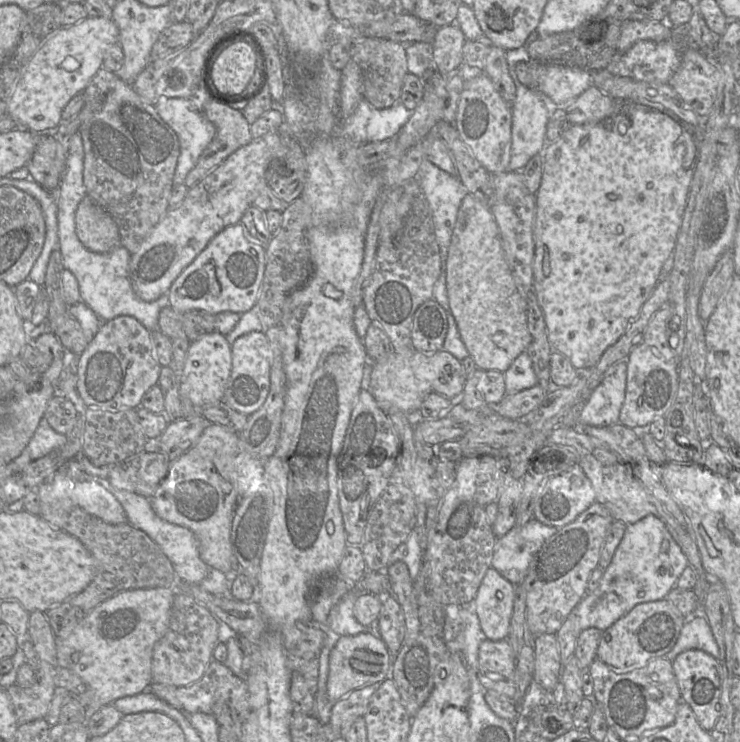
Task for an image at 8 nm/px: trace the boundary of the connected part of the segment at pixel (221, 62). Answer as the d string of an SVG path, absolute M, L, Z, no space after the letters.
M244 41L226 47L212 67L212 81L222 93L240 94L251 83L258 71L253 48Z

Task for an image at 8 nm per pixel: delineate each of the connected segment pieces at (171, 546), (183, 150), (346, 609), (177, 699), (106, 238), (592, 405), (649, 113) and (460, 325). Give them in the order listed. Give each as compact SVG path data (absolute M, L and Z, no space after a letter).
M95 477L94 481L116 497L125 511L127 523L145 532L159 546L162 553L170 561L179 581L188 585L200 584L208 576L212 568L200 558L198 539L193 532L185 527L168 523L157 516L152 509L150 499L133 492L117 489L106 478Z
M160 97L154 105L159 116L174 130L178 137L180 154L175 169L174 185L184 184L187 174L194 168L199 157L216 134L216 128L198 109L198 102L188 98Z
M350 590L330 610L326 626L338 636L357 635L359 633L375 634L376 626L363 626L353 615L353 606L359 596L359 590Z
M211 660L203 676L190 685L176 687L152 682L149 691L184 713L202 712L212 714L213 706L217 701L225 701L230 707L233 707L238 712L242 723L249 713L249 692L245 680L236 676L224 663L216 660Z
M86 195L75 214L76 234L85 248L96 253L108 253L121 246L114 219Z
M619 360L611 365L601 383L584 404L578 423L590 426L609 426L619 423L619 414L626 393L626 377L626 360Z
M618 101L618 105L614 111L614 113L597 123L586 123L586 124L577 124L571 125L556 141L552 143L547 143L546 147L542 152L542 177L541 183L536 197L536 209L535 209L535 219L533 224L533 239L534 239L534 259L533 259L533 290L536 294L537 301L541 310L543 312L548 341L552 348L552 351L557 351L564 356L566 356L573 367L579 371L588 371L600 360L601 356L605 352L605 350L616 343L618 339L625 333L630 323L637 317L642 305L651 295L653 289L658 283L658 275L661 271L662 265L668 258L668 256L673 252L674 246L676 243L676 237L678 233L678 229L680 227L682 214L685 208L688 189L690 180L692 178L694 168L697 162L697 147L693 138L693 134L690 128L686 127L680 119L669 110L658 110L653 107L645 106L642 104L635 103L633 101Z
M468 193L460 204L452 231L446 260L446 289L460 337L477 368L504 373L531 343L527 325L527 303L518 291L505 260L499 228L493 214L471 193Z

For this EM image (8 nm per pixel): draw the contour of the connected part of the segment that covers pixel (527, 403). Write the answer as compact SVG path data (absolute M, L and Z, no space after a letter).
M537 384L514 395L505 395L500 402L491 407L500 416L517 420L537 408L546 394L547 388Z

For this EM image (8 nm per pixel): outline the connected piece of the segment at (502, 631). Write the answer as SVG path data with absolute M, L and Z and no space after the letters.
M490 567L472 602L472 609L478 616L484 640L507 639L513 603L514 586Z

